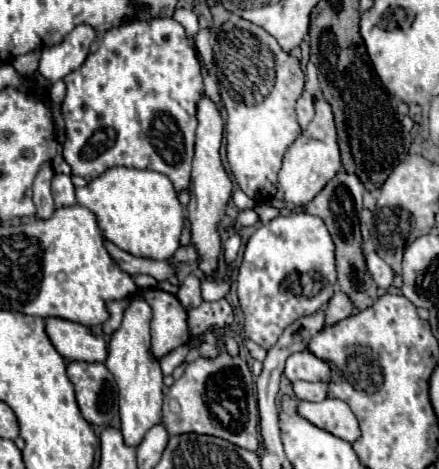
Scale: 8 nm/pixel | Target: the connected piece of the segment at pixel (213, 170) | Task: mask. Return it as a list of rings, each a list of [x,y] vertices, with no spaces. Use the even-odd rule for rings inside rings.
[[[204,96],[198,102],[198,130],[196,130],[196,154],[192,164],[192,182],[190,182],[190,202],[188,202],[188,220],[192,226],[192,246],[198,254],[198,268],[206,276],[214,276],[218,270],[218,260],[222,256],[220,242],[220,222],[226,212],[226,204],[232,194],[232,180],[228,178],[222,162],[220,162],[220,144],[222,144],[222,116],[218,108]]]

